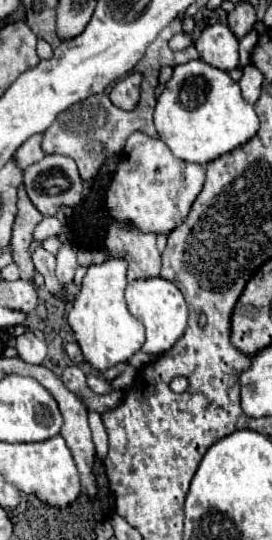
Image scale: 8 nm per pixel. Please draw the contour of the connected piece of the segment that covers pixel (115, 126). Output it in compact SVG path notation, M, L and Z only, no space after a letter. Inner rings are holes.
M173 19L159 33L159 37L147 47L143 59L135 65L133 71L141 73L143 81L141 81L141 99L133 111L125 111L125 109L115 107L109 99L109 89L105 89L103 93L97 93L97 95L91 95L87 101L79 101L77 105L71 105L65 113L61 113L61 117L57 117L57 121L53 121L53 125L43 133L43 143L41 143L43 151L71 157L77 163L81 177L91 179L109 155L119 153L125 147L125 141L131 133L143 131L143 127L145 127L147 135L157 137L157 131L153 125L153 109L155 109L155 95L153 93L157 87L159 69L163 65L175 65L175 63L187 63L187 61L199 59L195 47L187 47L183 51L173 51L173 57L171 57L167 41L175 33L181 33L181 19Z

